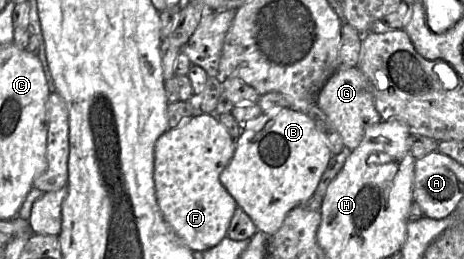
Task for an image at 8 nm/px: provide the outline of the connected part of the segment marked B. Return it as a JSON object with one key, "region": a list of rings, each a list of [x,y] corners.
{"region":[[[292,108],[277,109],[271,113],[262,113],[242,130],[236,140],[234,155],[219,179],[235,199],[237,206],[252,219],[257,230],[272,236],[291,210],[312,197],[332,155],[328,143],[307,112]]]}

